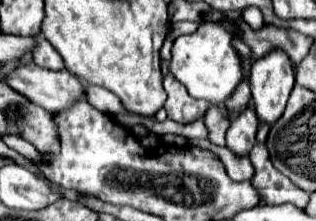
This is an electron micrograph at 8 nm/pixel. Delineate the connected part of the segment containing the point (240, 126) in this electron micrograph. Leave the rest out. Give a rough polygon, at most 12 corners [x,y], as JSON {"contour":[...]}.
{"contour":[[247,108],[231,118],[227,148],[249,156],[255,146],[257,116]]}

